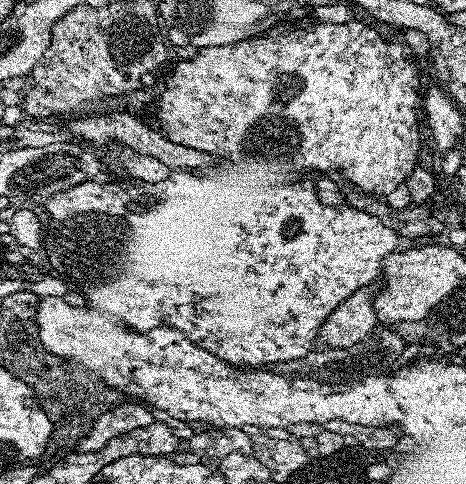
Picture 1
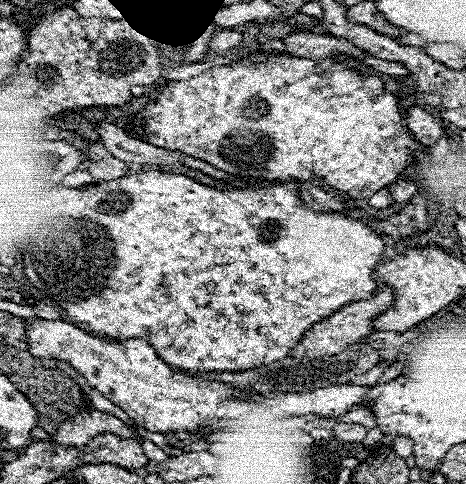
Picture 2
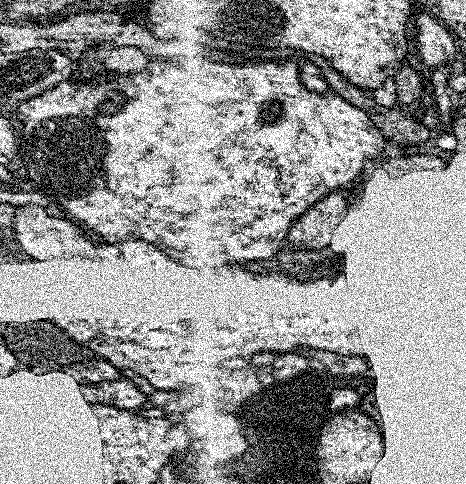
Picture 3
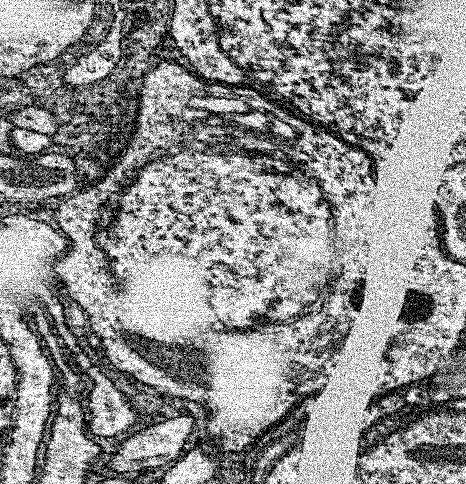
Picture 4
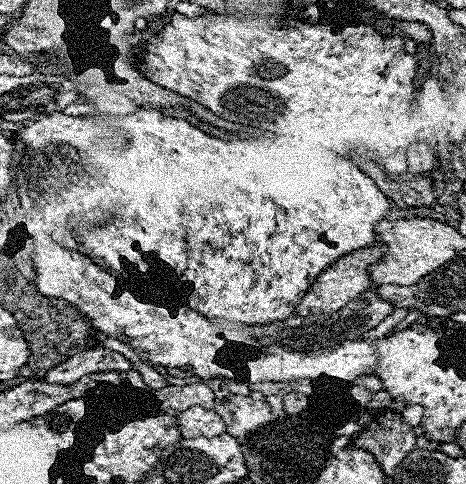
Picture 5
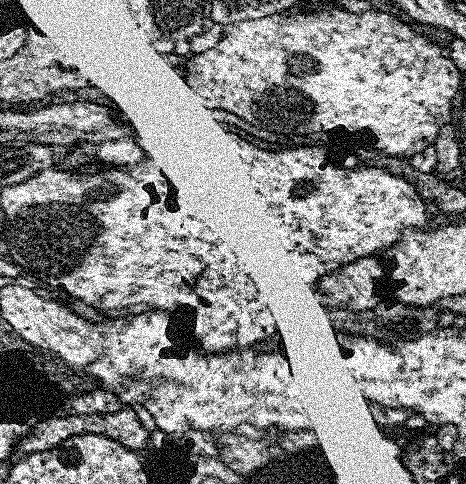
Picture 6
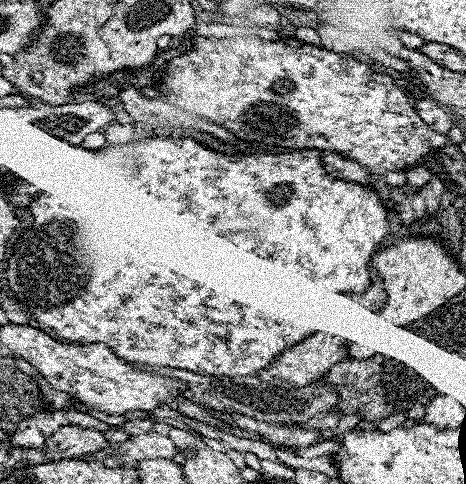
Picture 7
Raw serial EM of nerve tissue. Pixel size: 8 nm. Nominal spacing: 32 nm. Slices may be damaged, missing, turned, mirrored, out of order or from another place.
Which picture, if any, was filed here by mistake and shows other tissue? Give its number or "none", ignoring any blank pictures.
4

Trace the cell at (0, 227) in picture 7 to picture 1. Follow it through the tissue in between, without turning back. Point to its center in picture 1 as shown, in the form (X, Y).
(26, 225)

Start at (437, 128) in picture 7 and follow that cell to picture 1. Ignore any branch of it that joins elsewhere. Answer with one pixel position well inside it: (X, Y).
(446, 123)

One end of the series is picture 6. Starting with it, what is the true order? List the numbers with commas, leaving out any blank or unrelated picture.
6, 3, 1, 5, 2, 7

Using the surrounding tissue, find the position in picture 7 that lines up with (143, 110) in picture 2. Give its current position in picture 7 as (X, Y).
(165, 64)

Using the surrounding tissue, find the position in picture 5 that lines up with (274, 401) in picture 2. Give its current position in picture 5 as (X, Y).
(275, 359)

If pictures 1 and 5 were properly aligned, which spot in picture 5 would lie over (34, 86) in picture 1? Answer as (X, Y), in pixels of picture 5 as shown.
(21, 22)

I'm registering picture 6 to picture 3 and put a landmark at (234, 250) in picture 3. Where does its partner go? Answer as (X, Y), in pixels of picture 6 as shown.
(244, 326)

